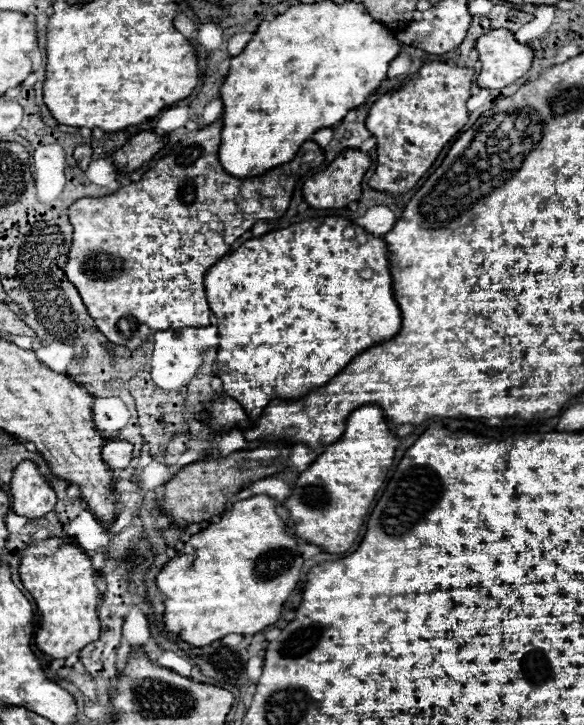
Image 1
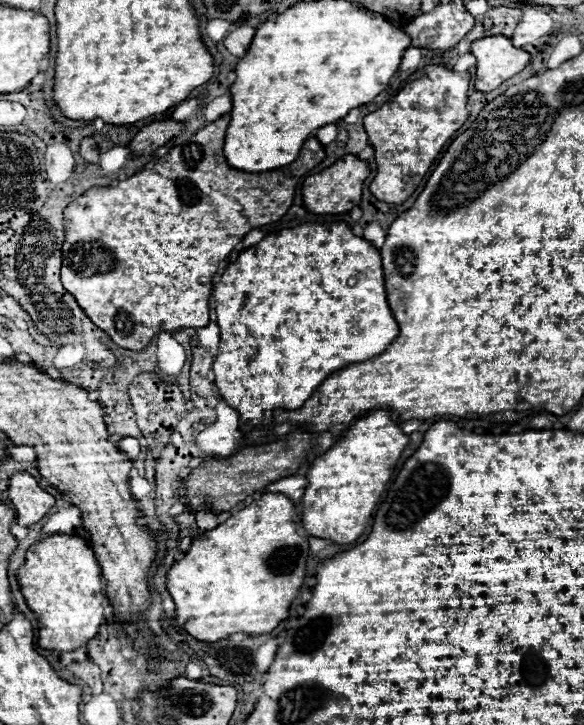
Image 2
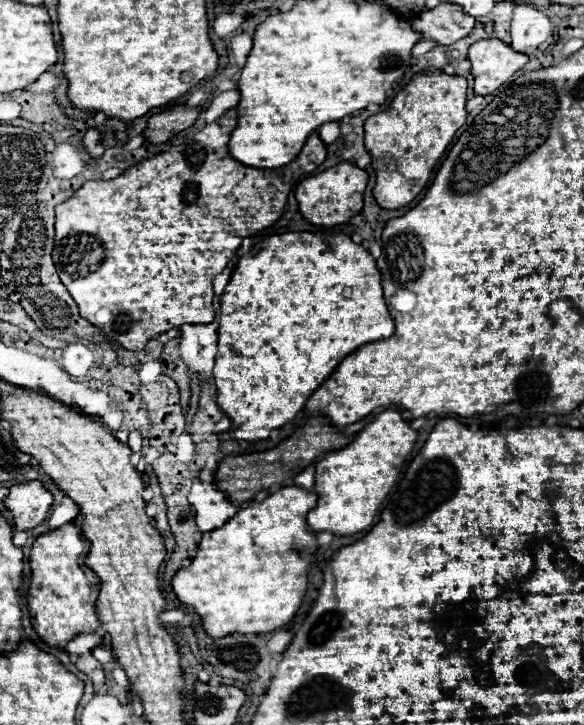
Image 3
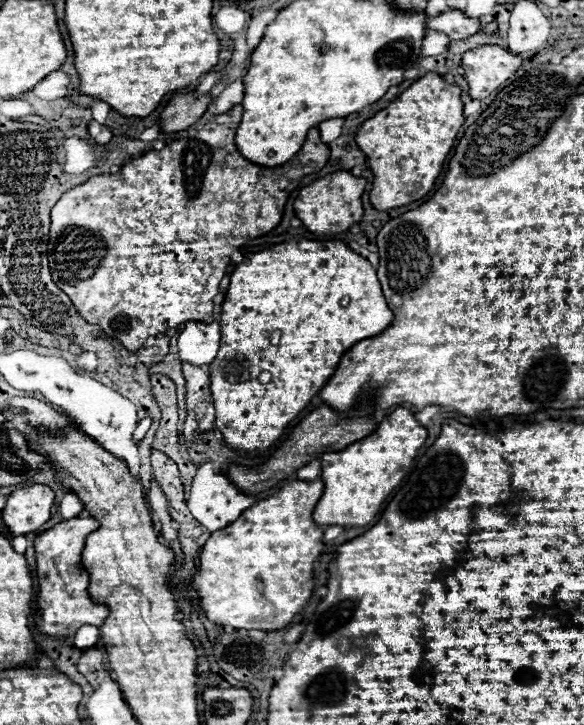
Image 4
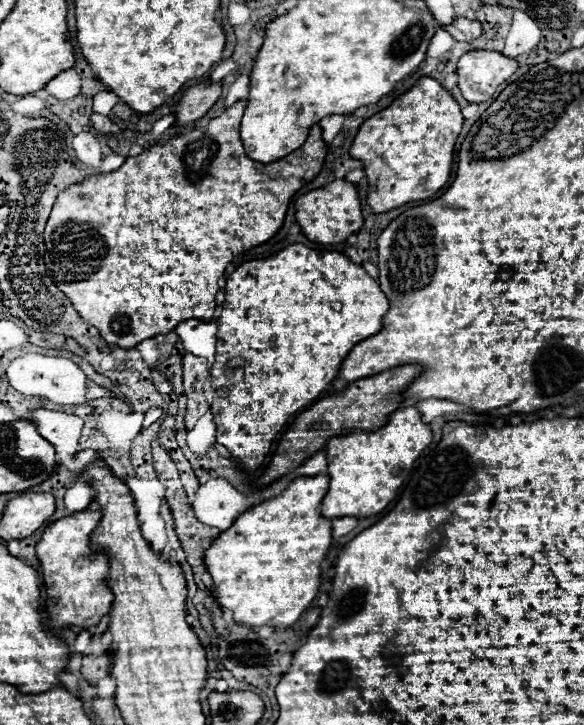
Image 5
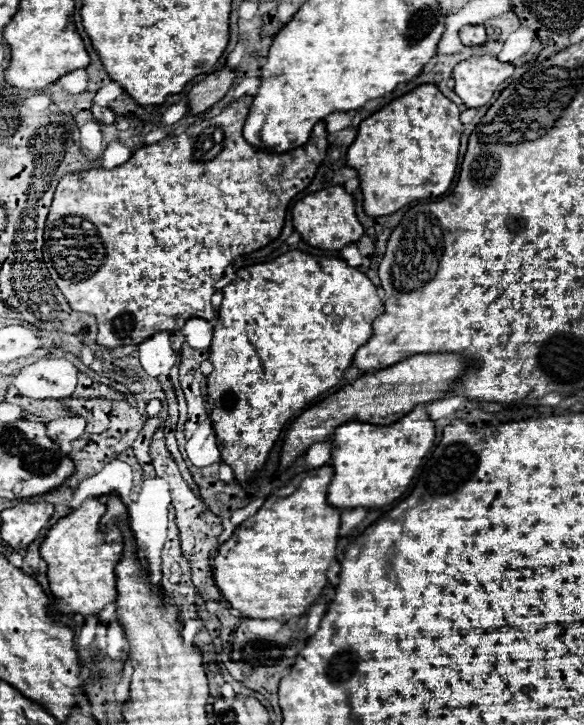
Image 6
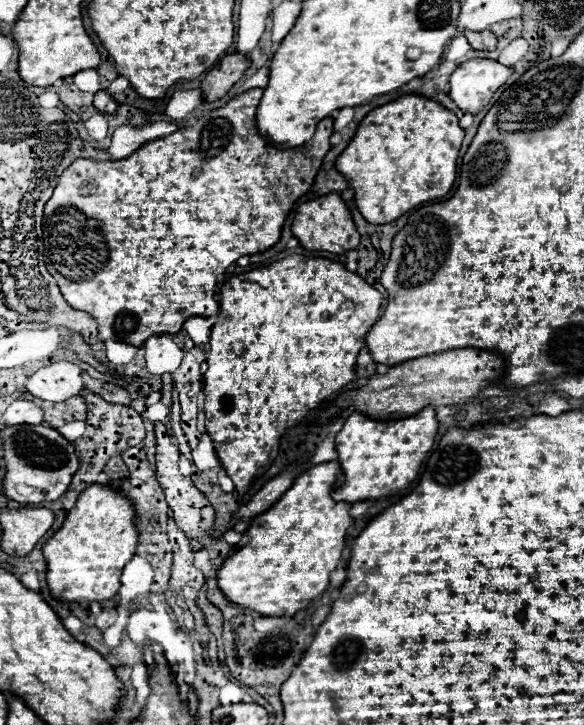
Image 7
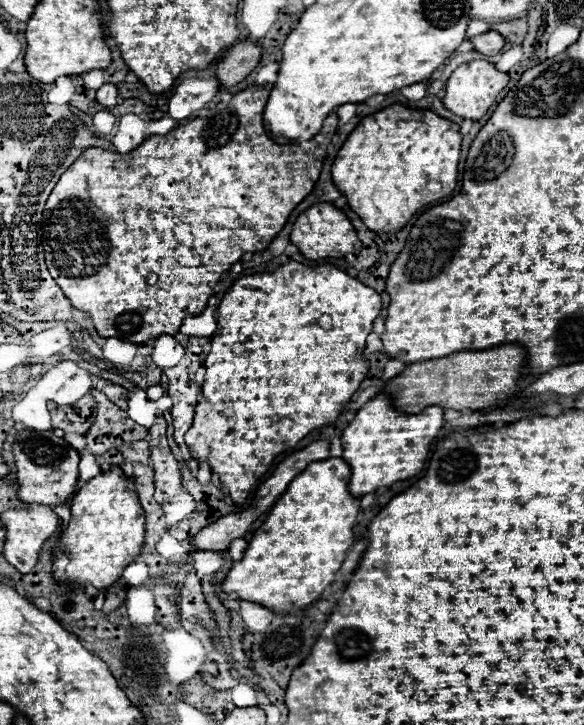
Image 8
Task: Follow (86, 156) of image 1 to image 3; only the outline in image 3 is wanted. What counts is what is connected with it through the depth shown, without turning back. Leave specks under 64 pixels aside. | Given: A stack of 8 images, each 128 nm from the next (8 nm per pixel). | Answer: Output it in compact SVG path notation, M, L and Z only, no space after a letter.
M90 128L90 130L86 132L86 136L84 136L82 144L86 146L86 150L88 150L94 158L98 158L98 156L102 156L102 154L104 154L102 138L100 138L100 132L98 132L96 128Z

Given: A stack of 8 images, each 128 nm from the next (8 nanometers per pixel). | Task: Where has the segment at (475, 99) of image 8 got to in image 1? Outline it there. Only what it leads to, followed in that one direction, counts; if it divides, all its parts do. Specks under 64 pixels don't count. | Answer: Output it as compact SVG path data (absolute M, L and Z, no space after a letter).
M506 28L480 36L476 50L482 62L482 72L476 80L480 88L500 90L524 76L532 66L532 48L516 42L514 34Z

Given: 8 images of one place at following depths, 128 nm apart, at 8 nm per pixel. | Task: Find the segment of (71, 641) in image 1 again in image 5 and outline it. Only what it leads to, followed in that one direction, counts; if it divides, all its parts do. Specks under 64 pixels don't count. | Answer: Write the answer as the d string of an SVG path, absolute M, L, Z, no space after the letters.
M84 510L68 514L46 526L42 540L36 544L36 554L42 566L46 584L46 612L50 614L50 628L64 624L78 624L82 628L96 626L102 616L110 612L114 594L108 588L108 554L94 554L90 534L100 522L100 510Z

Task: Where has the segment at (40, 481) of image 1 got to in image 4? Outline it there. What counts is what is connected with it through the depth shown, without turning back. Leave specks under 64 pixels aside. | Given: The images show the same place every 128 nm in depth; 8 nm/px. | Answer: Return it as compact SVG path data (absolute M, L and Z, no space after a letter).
M34 484L16 490L8 496L2 510L2 520L12 536L22 536L38 530L50 518L54 492L44 484Z

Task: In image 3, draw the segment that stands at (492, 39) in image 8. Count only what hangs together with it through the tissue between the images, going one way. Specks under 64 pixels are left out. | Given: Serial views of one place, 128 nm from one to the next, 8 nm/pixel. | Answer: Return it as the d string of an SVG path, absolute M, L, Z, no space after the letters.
M442 2L434 10L424 10L414 22L414 30L422 32L422 38L432 38L442 46L450 46L456 40L468 36L476 20L462 12L458 4Z

